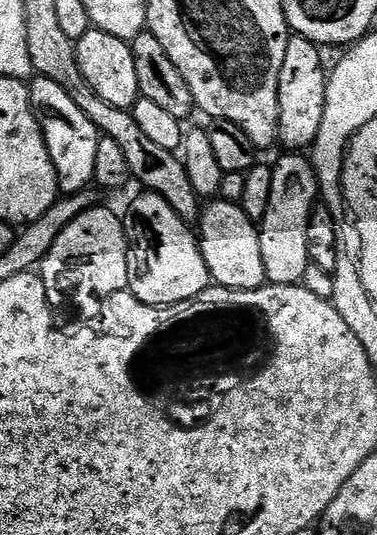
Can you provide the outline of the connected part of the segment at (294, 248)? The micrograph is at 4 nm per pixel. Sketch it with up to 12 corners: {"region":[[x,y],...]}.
{"region":[[301,153],[272,164],[259,224],[265,278],[300,284],[317,172]]}

